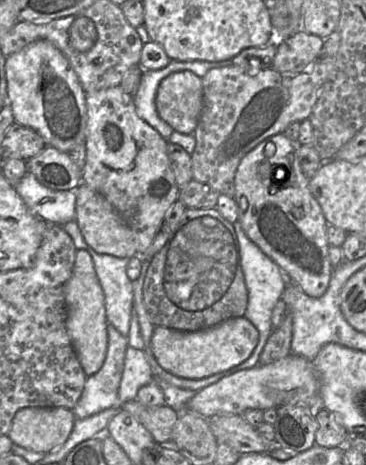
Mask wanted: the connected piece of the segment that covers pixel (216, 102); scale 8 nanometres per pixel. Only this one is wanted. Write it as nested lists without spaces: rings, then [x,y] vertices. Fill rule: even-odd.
[[[336,32],[324,40],[324,45],[314,63],[304,72],[283,75],[272,67],[247,71],[230,64],[210,69],[202,80],[203,107],[197,127],[193,133],[196,145],[191,155],[193,180],[207,185],[221,193],[225,184],[234,180],[241,159],[263,140],[283,133],[292,122],[309,118],[318,94],[333,70],[334,59],[339,46]]]

